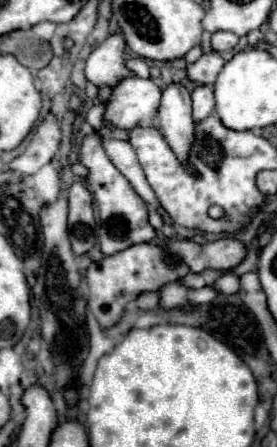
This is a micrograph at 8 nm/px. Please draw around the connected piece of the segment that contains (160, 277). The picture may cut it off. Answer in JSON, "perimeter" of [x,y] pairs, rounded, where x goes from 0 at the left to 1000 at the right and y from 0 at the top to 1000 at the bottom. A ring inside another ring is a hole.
{"perimeter":[[[570,546],[469,550],[426,568],[375,573],[361,586],[339,586],[318,595],[318,609],[310,609],[310,631],[318,631],[318,653],[325,653],[318,689],[368,734],[397,734],[433,720],[462,676],[491,671],[513,653],[578,649],[592,635],[628,631],[650,617],[664,617],[664,595],[606,591],[599,564],[585,550]]]}

